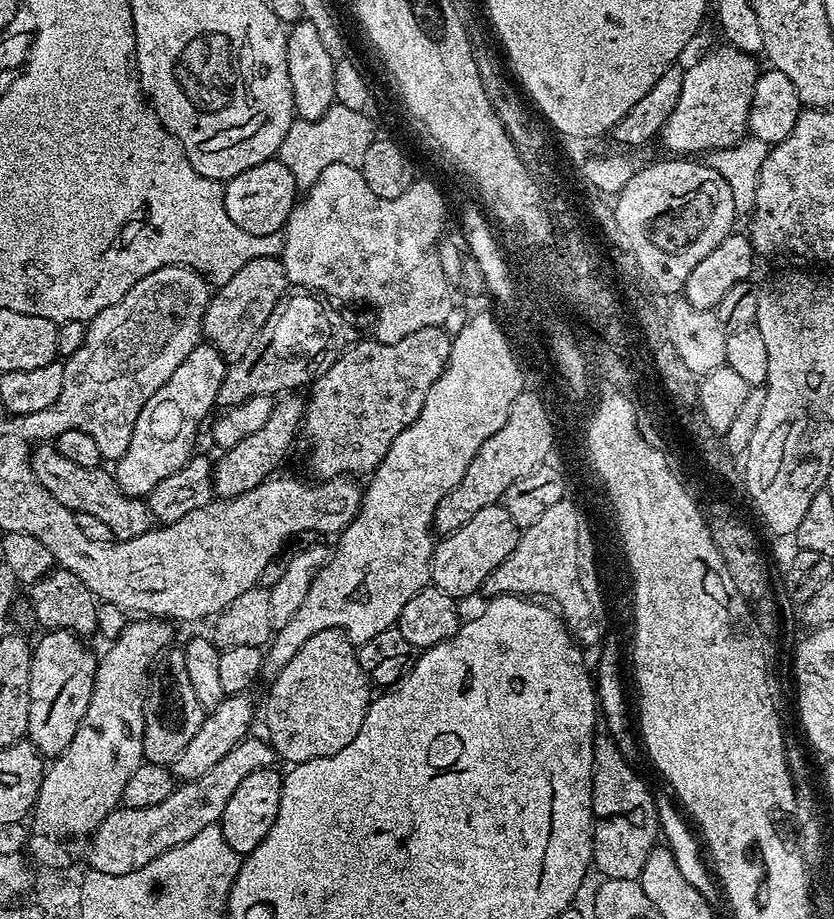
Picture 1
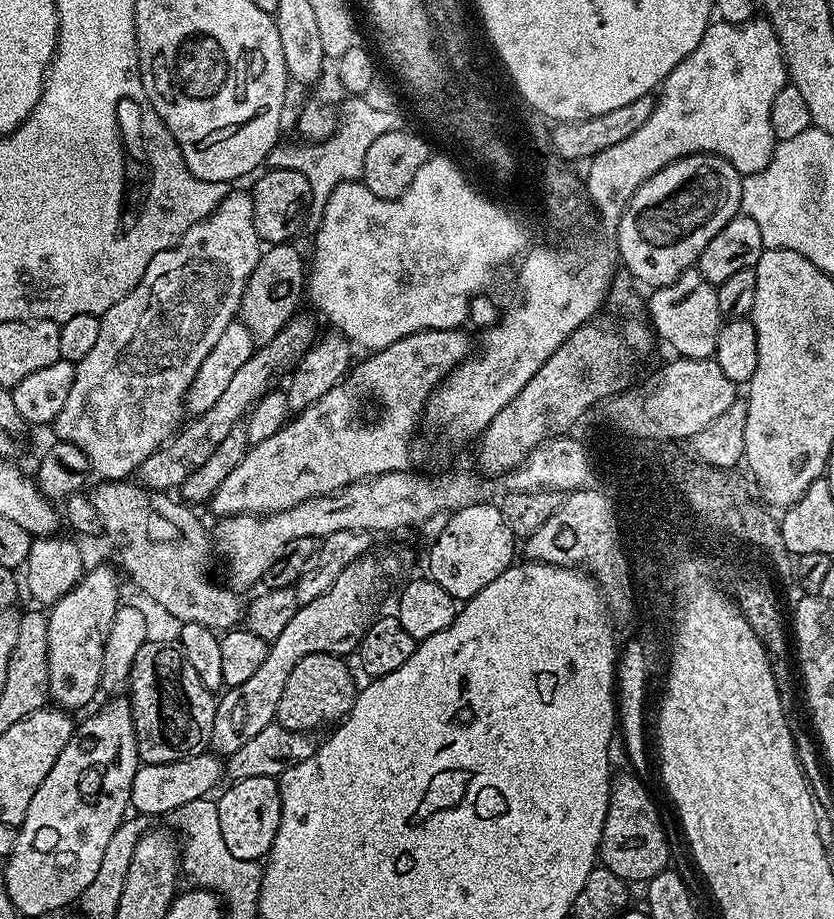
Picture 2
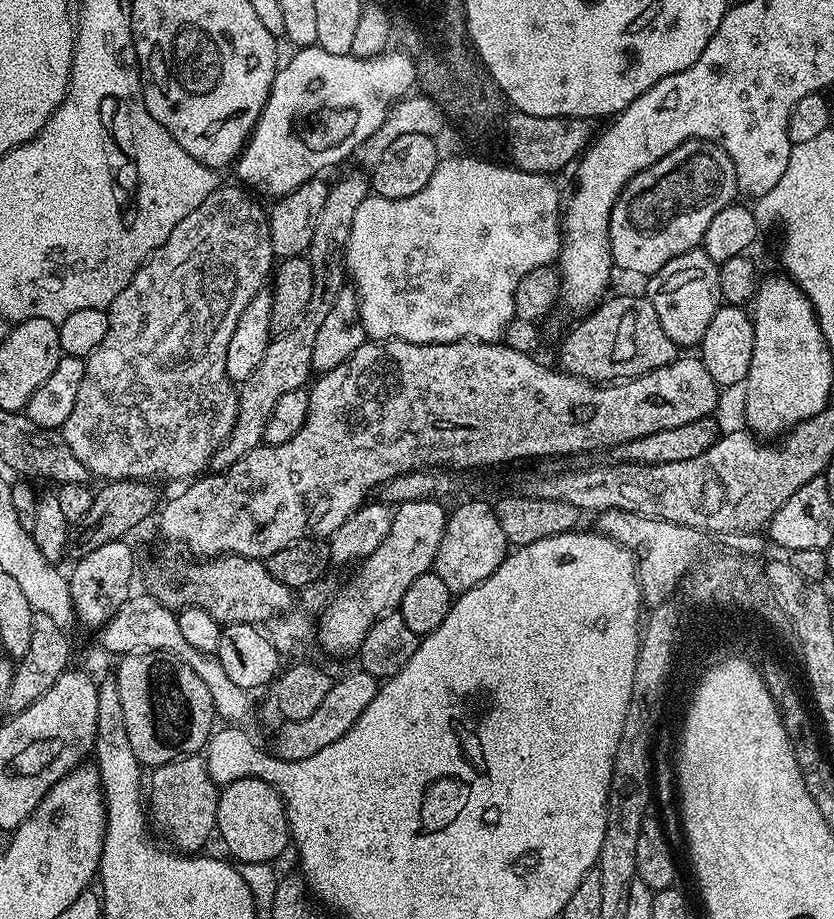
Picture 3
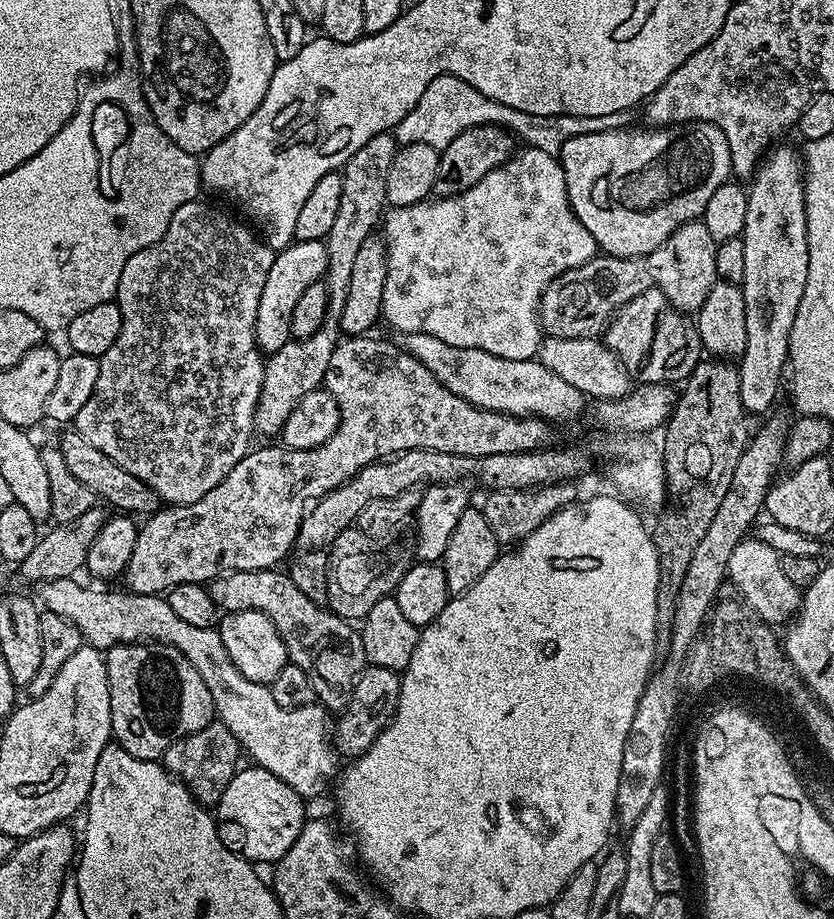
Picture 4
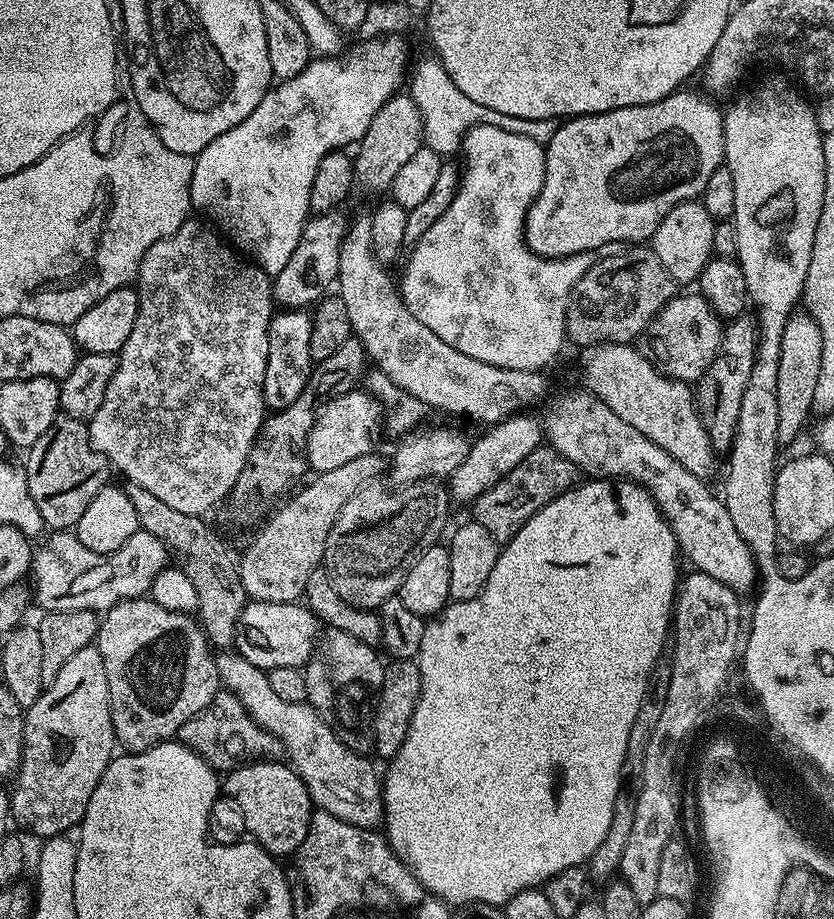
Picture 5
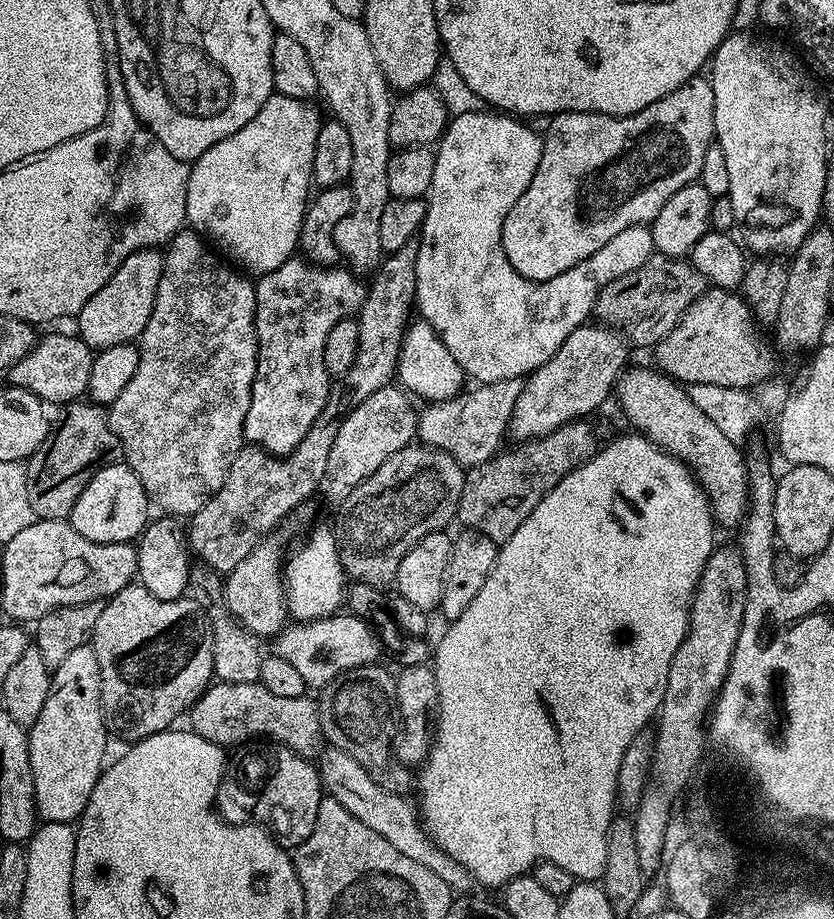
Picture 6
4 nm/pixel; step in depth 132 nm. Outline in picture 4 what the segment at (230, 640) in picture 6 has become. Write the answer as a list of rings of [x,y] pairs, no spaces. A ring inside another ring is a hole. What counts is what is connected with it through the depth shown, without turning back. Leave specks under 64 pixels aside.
[[[64,430],[60,436],[58,451],[62,458],[66,460],[66,466],[70,469],[70,474],[82,482],[96,496],[97,501],[108,500],[107,507],[120,514],[151,514],[161,507],[162,499],[146,482],[140,478],[134,478],[129,471],[122,469],[107,454],[102,454],[95,446],[90,446],[90,442],[82,438],[75,430]]]

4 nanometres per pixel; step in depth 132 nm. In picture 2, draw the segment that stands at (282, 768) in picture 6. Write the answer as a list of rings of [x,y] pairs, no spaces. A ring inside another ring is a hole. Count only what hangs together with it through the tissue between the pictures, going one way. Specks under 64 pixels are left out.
[[[277,777],[242,778],[227,786],[220,800],[215,801],[223,841],[234,858],[263,861],[281,835],[282,797]]]

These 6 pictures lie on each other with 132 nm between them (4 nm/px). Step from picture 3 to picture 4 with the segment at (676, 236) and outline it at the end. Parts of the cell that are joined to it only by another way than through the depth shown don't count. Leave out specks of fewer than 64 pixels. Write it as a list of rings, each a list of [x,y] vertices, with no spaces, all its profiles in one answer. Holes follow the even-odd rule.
[[[697,120],[671,126],[640,127],[580,134],[562,146],[558,157],[568,183],[572,212],[578,222],[594,234],[597,249],[609,256],[648,257],[674,234],[674,230],[691,220],[700,220],[714,190],[729,183],[732,176],[730,146],[726,134],[718,130],[718,126]]]

